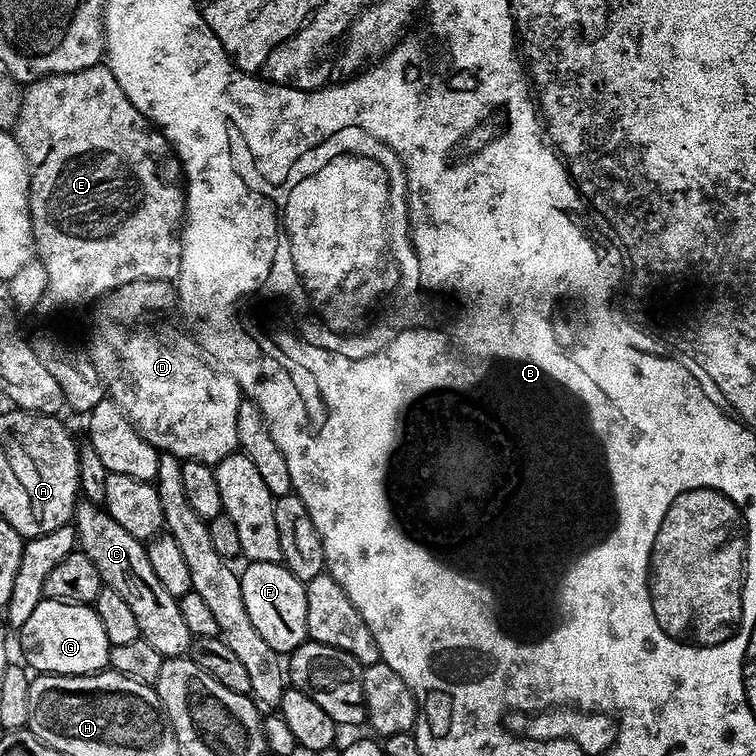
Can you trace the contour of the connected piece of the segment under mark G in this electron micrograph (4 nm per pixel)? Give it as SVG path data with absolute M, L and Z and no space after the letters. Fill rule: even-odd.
M42 599L38 602L38 606L34 606L30 618L26 618L26 622L18 629L18 636L20 636L20 648L24 651L23 663L33 673L54 676L88 676L91 672L102 672L108 668L110 645L106 638L106 630L102 630L102 622L98 622L95 607Z

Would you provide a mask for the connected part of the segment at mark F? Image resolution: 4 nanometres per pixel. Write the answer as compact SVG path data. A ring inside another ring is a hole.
M248 562L239 573L242 586L242 602L246 602L246 614L254 622L254 630L262 634L262 639L275 652L290 654L299 644L308 639L306 630L306 590L305 581L294 578L283 563Z

